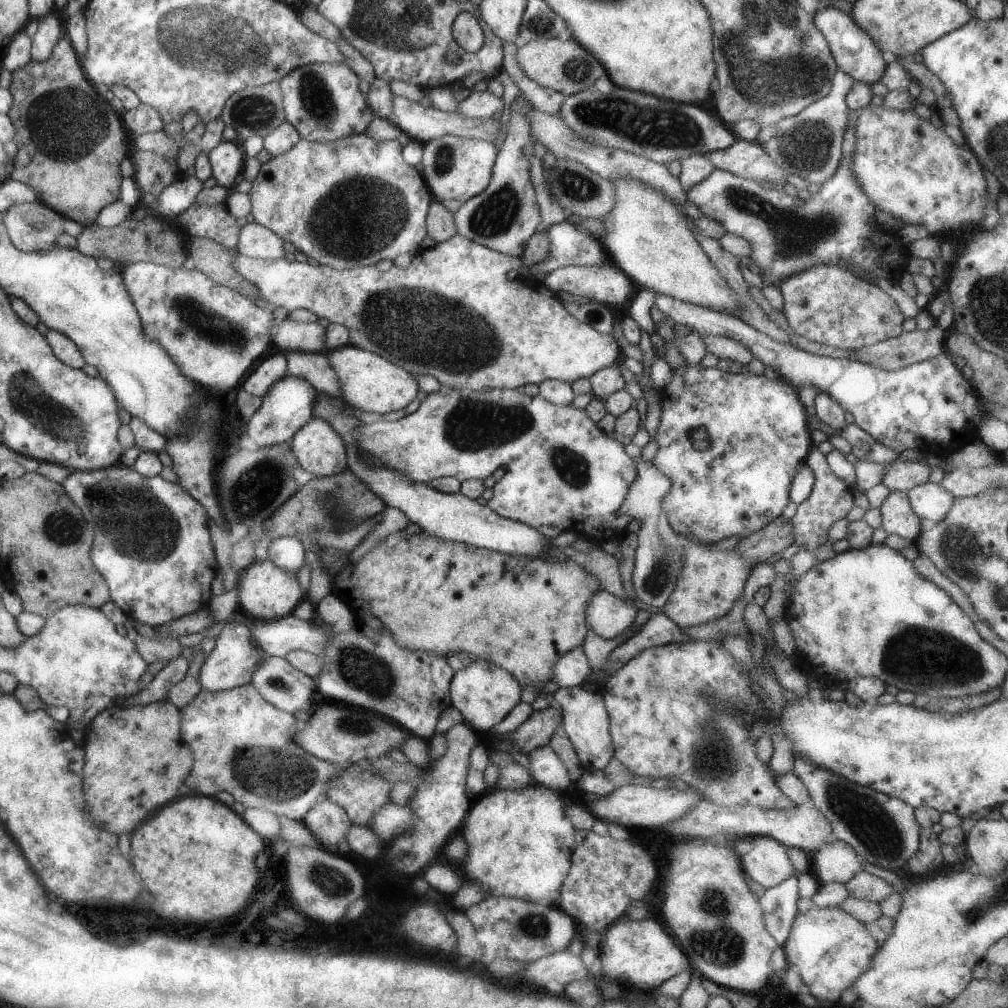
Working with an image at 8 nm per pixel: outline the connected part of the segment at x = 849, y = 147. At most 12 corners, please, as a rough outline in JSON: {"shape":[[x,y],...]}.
{"shape":[[715,169],[686,190],[780,280],[843,262],[890,278],[907,253],[837,170],[800,200]]}

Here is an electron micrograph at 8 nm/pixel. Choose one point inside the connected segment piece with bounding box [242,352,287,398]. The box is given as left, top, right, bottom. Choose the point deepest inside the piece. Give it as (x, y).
(268, 370)

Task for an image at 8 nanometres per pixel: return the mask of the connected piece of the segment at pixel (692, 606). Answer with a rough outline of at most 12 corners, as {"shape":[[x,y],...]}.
{"shape":[[689,541],[661,610],[679,628],[714,621],[754,567]]}

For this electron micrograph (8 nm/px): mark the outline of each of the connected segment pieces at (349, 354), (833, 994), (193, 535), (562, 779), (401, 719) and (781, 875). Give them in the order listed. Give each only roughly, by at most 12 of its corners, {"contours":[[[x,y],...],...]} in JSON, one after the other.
{"contours":[[[351,344],[325,352],[341,399],[383,414],[419,390],[402,365]],[[837,907],[798,912],[782,944],[817,1000],[836,1002],[878,949]],[[120,463],[60,483],[129,619],[207,609],[207,511]],[[547,745],[527,757],[533,782],[561,792],[570,772]],[[359,620],[321,655],[318,698],[430,740],[443,657]],[[759,835],[739,858],[768,889],[794,874],[784,844]]]}

